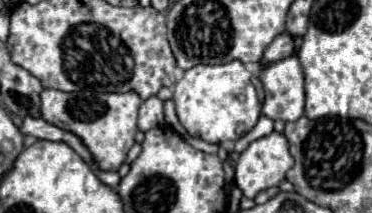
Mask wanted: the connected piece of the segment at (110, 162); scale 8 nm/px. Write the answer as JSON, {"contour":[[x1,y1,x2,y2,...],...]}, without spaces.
{"contour":[[45,89,41,93,41,113,43,119,73,131,89,147,95,163,101,169,117,171,125,161,127,151,135,143,137,133,137,111,141,107,141,97,135,91,129,93,97,93,97,91,73,91,65,93,59,89]]}

